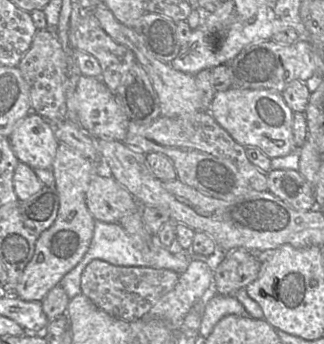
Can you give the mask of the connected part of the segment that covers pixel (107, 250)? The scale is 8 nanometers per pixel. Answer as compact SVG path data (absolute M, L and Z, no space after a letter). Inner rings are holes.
M95 221L93 236L88 250L82 257L81 261L59 282L70 300L81 293L80 280L82 272L93 260L102 260L115 266L164 268L173 270L179 274L184 272L190 262L193 261L190 259L187 252L172 254L165 247L160 247L152 243L147 243L146 247L141 247L139 249L134 246L132 238L118 223Z

